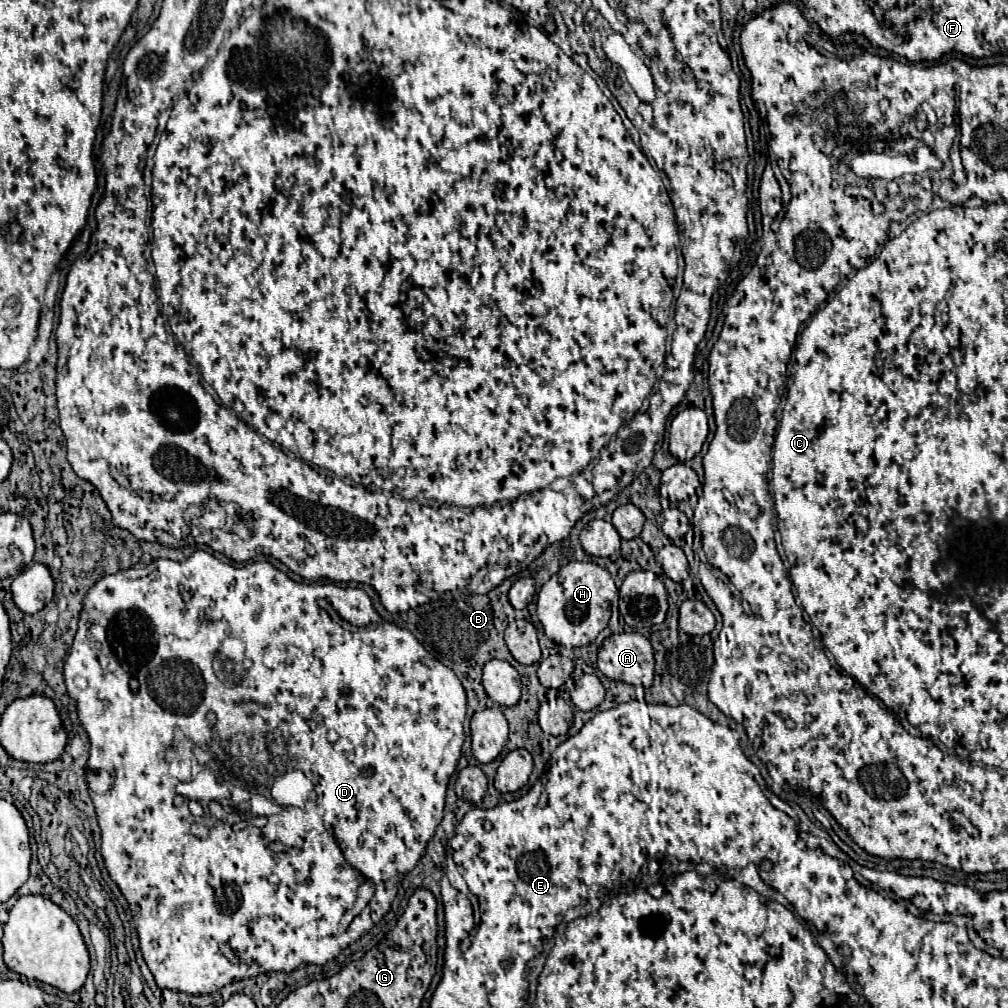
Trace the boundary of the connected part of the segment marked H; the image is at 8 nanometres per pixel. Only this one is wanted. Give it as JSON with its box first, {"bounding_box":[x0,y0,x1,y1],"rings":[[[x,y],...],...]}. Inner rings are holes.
{"bounding_box":[537,562,617,648],"rings":[[[569,562],[549,582],[543,584],[537,596],[537,616],[543,624],[545,636],[553,642],[575,648],[587,646],[607,626],[611,618],[611,598],[617,586],[611,574],[595,562]]]}

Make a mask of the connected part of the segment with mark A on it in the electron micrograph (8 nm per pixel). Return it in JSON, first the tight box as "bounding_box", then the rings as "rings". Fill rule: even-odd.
{"bounding_box":[597,632,653,686],"rings":[[[639,632],[607,636],[597,656],[597,668],[609,680],[621,680],[635,686],[651,686],[653,664],[653,648]]]}

